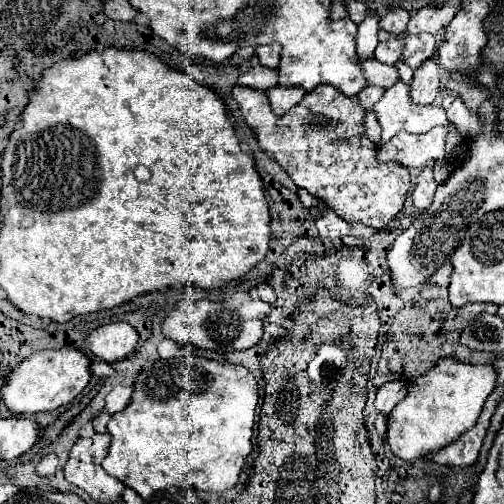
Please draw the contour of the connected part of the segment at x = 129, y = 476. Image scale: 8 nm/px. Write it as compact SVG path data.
M208 358L158 360L136 380L132 402L108 422L112 436L110 454L102 462L104 470L124 486L136 490L144 500L166 486L224 492L236 486L246 456L252 450L254 410L258 404L258 380L244 366L216 362Z

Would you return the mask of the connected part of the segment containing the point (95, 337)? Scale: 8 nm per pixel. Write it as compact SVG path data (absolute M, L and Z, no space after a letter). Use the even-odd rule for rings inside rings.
M112 322L92 330L86 336L86 342L98 358L112 364L132 354L138 344L138 338L140 338L138 330L134 330L128 322Z

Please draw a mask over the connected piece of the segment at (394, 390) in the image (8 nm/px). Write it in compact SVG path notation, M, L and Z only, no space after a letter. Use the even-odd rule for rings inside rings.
M388 382L384 384L382 388L378 388L378 394L376 394L376 410L384 416L388 416L394 406L404 400L408 394L408 386L404 382Z

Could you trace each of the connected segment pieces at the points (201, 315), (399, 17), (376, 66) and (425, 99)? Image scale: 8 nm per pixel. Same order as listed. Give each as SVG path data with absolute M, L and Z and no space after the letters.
M236 292L224 302L180 302L176 310L164 320L162 330L164 336L172 338L182 346L196 346L204 350L216 352L232 352L232 350L246 350L260 342L264 334L264 324L270 314L270 304L262 302L260 298L250 298L250 292Z
M390 8L388 14L384 14L380 18L380 28L390 32L390 34L394 34L394 36L398 36L398 34L402 34L406 30L408 22L410 22L410 14L406 10Z
M364 60L362 62L364 68L364 75L368 85L382 87L388 89L398 80L398 70L396 66L386 66L380 64L378 60Z
M428 58L422 66L414 70L414 82L410 90L412 102L422 106L434 104L438 90L440 90L440 68L432 58Z

